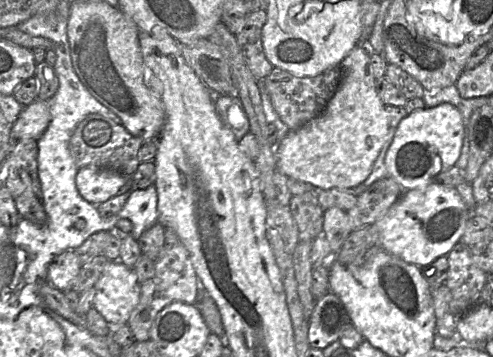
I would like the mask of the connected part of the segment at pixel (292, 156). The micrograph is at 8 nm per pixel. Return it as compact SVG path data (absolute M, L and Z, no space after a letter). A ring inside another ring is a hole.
M357 45L341 62L341 82L324 111L303 126L291 130L276 149L276 169L288 178L309 183L322 189L355 188L371 173L389 132L389 121L377 89L369 59L370 50Z

